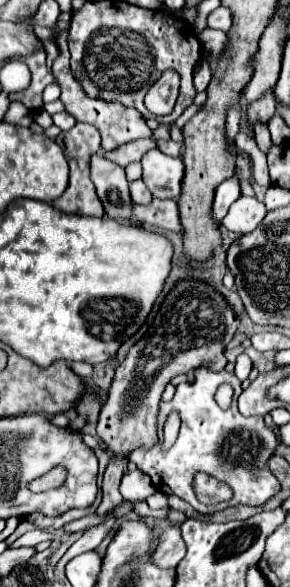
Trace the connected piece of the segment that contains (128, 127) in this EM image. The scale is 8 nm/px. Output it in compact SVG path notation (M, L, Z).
M62 30L56 34L56 44L58 44L58 58L54 60L54 66L52 66L52 72L58 80L58 86L62 88L62 94L60 94L60 100L64 102L66 106L66 112L70 112L78 122L88 122L92 126L98 128L100 136L102 136L102 150L114 150L122 144L128 144L132 140L140 140L140 138L152 138L152 130L148 128L148 124L144 122L142 114L134 108L124 108L122 104L110 104L110 102L104 102L100 98L88 98L84 88L78 84L78 80L74 80L72 72L70 72L70 52L68 52L68 32Z

